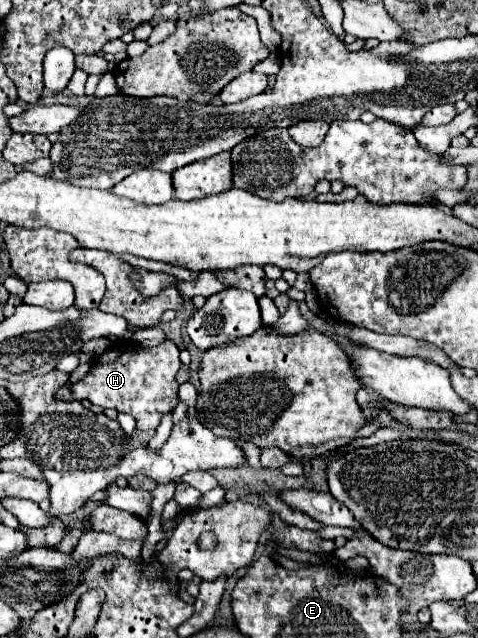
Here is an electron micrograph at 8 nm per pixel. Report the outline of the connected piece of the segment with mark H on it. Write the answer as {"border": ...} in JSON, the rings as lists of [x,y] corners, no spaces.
{"border":[[[165,340],[163,344],[155,348],[145,348],[129,342],[117,342],[109,350],[105,350],[101,356],[97,356],[91,364],[91,370],[77,382],[63,384],[55,400],[91,400],[91,404],[99,404],[103,408],[115,408],[117,412],[131,414],[137,422],[139,432],[155,430],[161,422],[161,418],[171,412],[177,406],[177,388],[175,374],[179,370],[179,348]]]}

